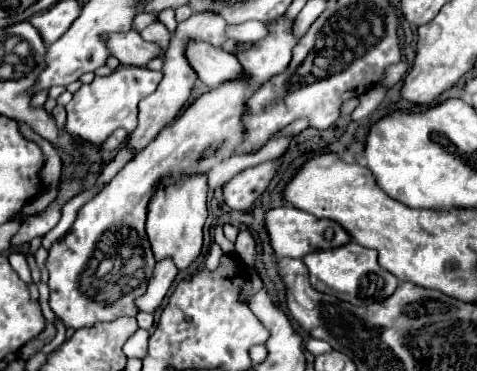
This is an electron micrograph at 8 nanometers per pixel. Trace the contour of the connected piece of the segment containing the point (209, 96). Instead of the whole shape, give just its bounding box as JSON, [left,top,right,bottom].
[46,16,298,330]

